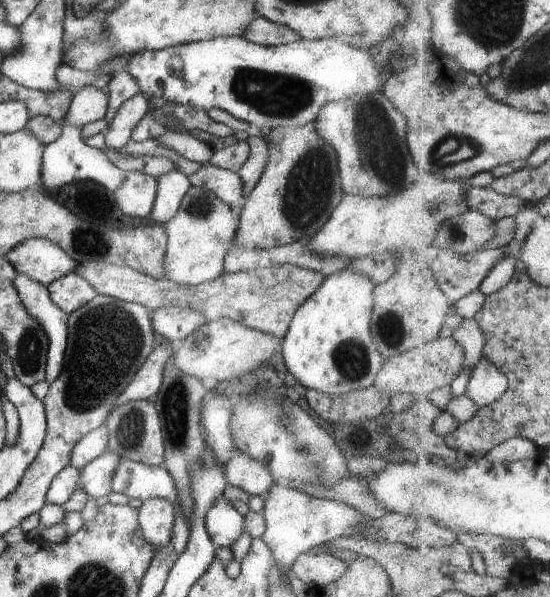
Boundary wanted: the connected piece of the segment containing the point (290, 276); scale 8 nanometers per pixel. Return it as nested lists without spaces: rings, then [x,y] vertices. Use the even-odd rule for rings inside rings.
[[[80,262],[72,272],[85,279],[97,294],[136,302],[148,311],[170,305],[194,308],[208,321],[228,318],[268,335],[282,339],[288,329],[295,309],[322,283],[325,278],[317,271],[292,264],[274,264],[263,268],[252,268],[242,272],[224,273],[213,280],[195,286],[187,286],[172,280],[155,280],[128,266],[117,266],[106,262]]]

